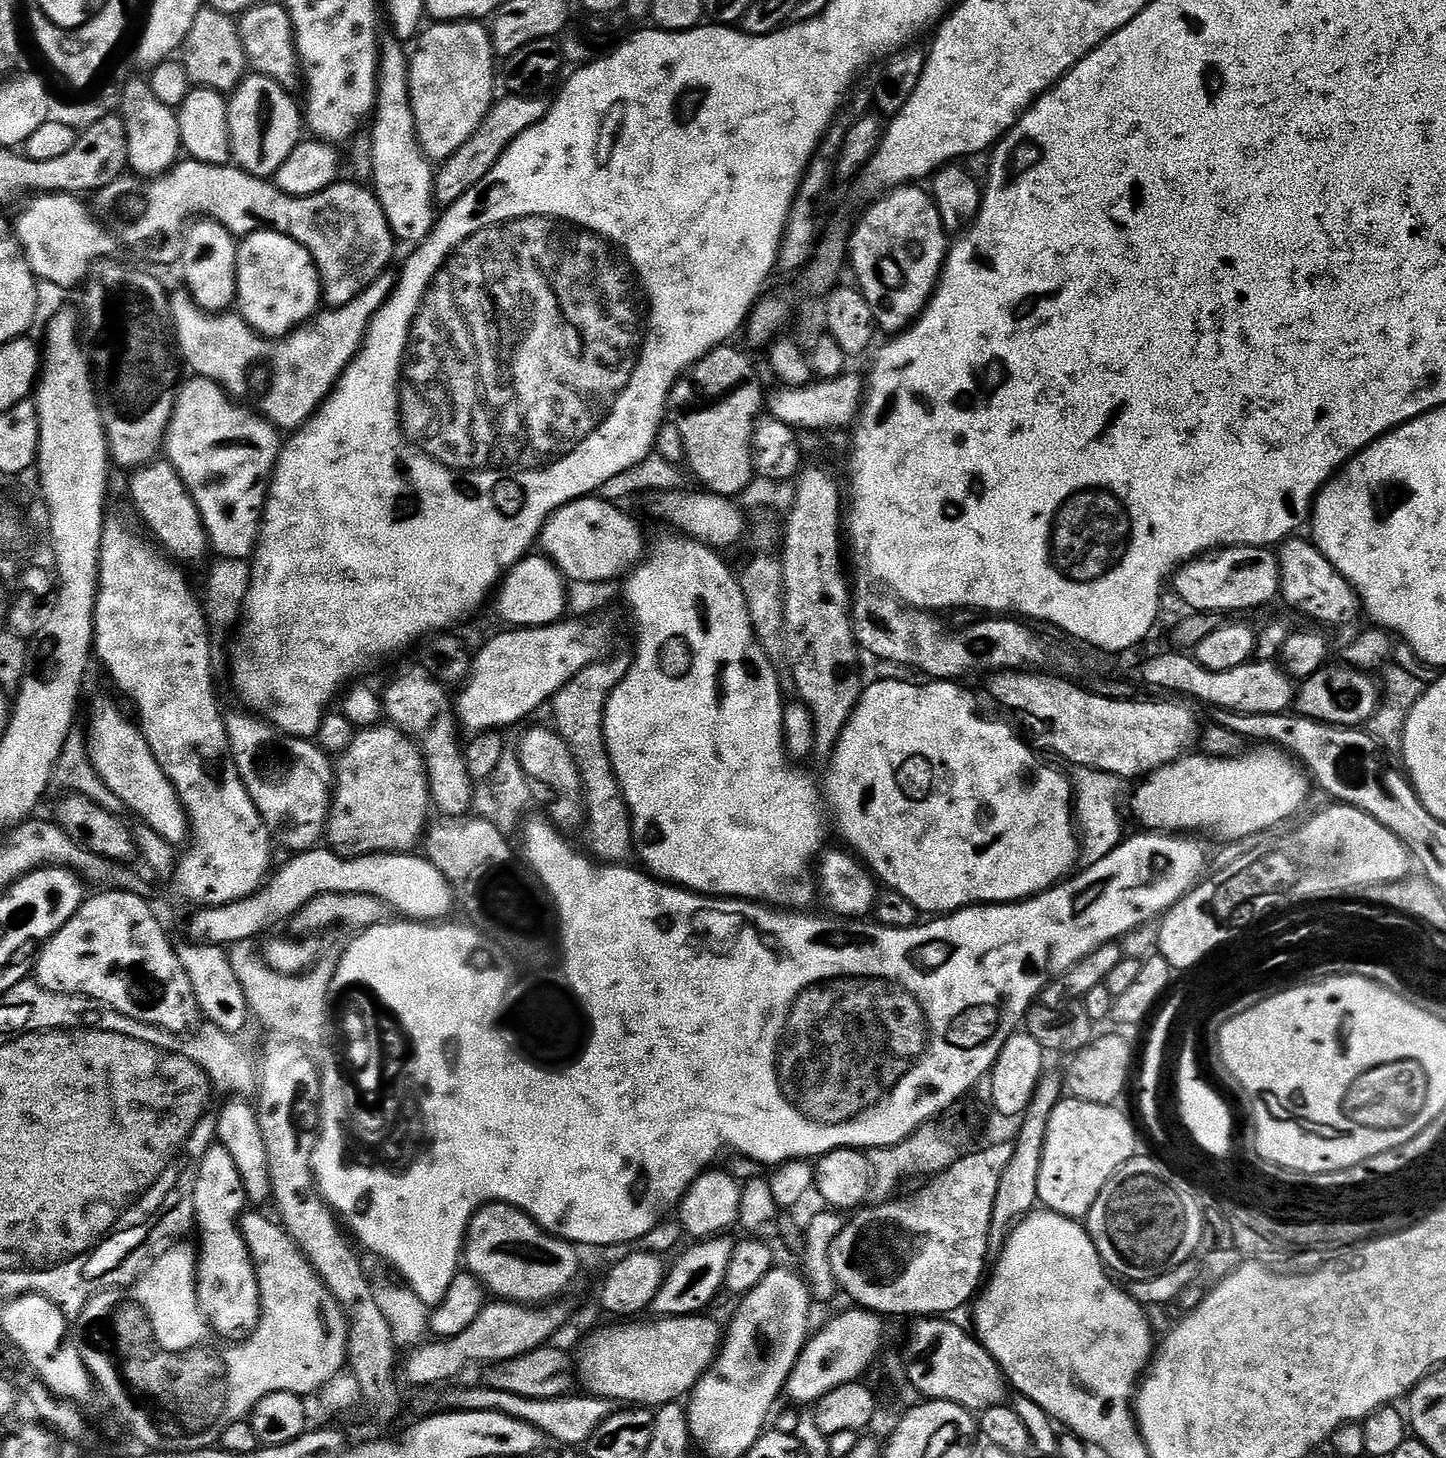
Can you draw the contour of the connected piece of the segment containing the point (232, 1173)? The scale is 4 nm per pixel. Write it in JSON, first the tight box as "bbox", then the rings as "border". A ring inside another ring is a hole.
{"bbox":[190,1142,260,1338],"border":[[[216,1142],[213,1148],[204,1152],[200,1160],[200,1169],[195,1169],[190,1199],[191,1211],[194,1213],[195,1225],[200,1225],[200,1252],[198,1248],[198,1287],[200,1289],[200,1302],[204,1315],[208,1317],[209,1324],[217,1333],[228,1338],[247,1337],[256,1328],[260,1320],[260,1287],[256,1277],[256,1268],[252,1264],[252,1255],[246,1246],[244,1236],[240,1232],[240,1217],[249,1207],[250,1201],[242,1174],[238,1172],[238,1165],[230,1156],[230,1150]]]}

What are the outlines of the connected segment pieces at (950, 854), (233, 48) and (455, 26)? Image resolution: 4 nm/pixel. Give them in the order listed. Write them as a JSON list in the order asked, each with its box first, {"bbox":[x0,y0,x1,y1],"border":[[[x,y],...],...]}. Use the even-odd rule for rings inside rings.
[{"bbox":[824,678,1080,914],"border":[[[885,678],[882,682],[871,684],[871,691],[861,691],[860,700],[827,761],[828,773],[824,776],[824,792],[828,795],[828,804],[832,807],[833,814],[836,815],[835,827],[840,828],[849,838],[860,836],[860,840],[868,840],[868,848],[872,848],[871,863],[877,868],[882,882],[894,886],[907,900],[913,900],[921,914],[958,912],[961,908],[970,908],[974,904],[1015,904],[1039,896],[1041,892],[1061,883],[1080,860],[1071,779],[1065,773],[1063,776],[1056,768],[1036,764],[1037,753],[1025,743],[1021,733],[1011,723],[1003,724],[1000,720],[983,716],[975,694],[967,692],[966,687],[952,684],[949,680],[933,679],[924,683],[928,684],[907,684],[904,680]],[[844,748],[848,748],[848,756],[856,756],[856,780],[840,780],[840,772],[844,772]],[[864,788],[868,788],[868,808],[860,808],[860,804],[852,808],[848,800],[860,800],[860,792],[864,792]]]},{"bbox":[182,6,250,94],"border":[[[207,6],[201,8],[198,18],[194,18],[194,26],[190,26],[190,34],[184,39],[182,63],[195,87],[212,88],[221,94],[231,93],[250,68],[237,21],[229,13]]]},{"bbox":[408,20,498,162],"border":[[[454,20],[451,22],[436,22],[431,25],[433,28],[425,27],[419,33],[418,41],[420,45],[413,51],[410,56],[408,65],[408,99],[412,101],[412,117],[414,118],[414,128],[416,129],[416,139],[420,141],[420,149],[424,152],[425,157],[432,162],[443,162],[449,160],[458,149],[460,149],[471,136],[475,135],[478,126],[482,126],[484,119],[488,117],[488,112],[492,109],[494,103],[494,95],[492,91],[498,88],[498,76],[492,72],[492,60],[494,61],[494,53],[492,51],[492,39],[488,36],[488,29],[483,23],[475,20]]]}]

